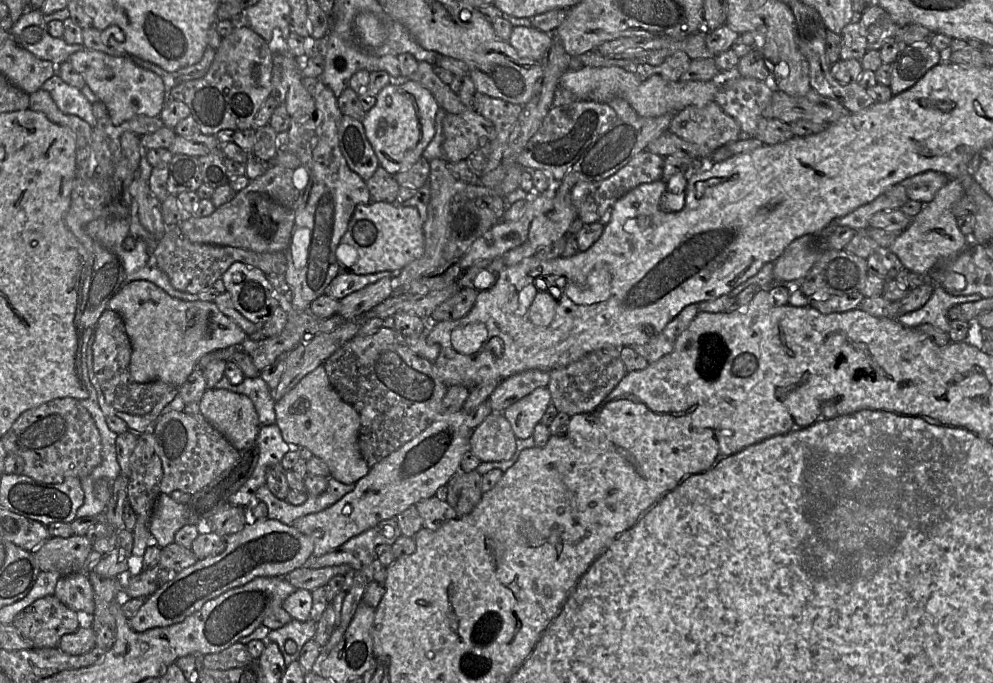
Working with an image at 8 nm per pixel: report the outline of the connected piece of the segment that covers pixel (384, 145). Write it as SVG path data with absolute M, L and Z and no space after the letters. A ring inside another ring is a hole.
M410 78L391 80L377 94L375 105L361 121L379 165L391 175L412 167L434 136L438 108L432 93L419 83Z

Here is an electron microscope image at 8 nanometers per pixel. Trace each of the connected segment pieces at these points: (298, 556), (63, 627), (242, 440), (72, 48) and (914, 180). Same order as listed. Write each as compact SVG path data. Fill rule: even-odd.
M268 518L249 519L241 531L222 538L226 543L222 553L198 560L177 572L170 581L145 600L137 613L128 619L135 632L182 622L200 610L207 601L257 577L285 577L291 571L303 567L311 558L314 549L314 538L311 535L305 535L291 525Z
M51 595L34 601L15 617L12 625L23 638L33 642L34 648L55 648L64 635L84 624L81 618Z
M207 388L198 404L200 414L237 450L256 441L260 424L247 396L226 389Z
M43 29L42 37L37 43L18 42L18 44L37 58L48 60L55 65L67 61L70 55L83 49L83 45L68 44L63 38L52 37L45 29Z
M926 171L909 177L900 184L906 189L908 199L927 204L949 181L950 178L944 173Z

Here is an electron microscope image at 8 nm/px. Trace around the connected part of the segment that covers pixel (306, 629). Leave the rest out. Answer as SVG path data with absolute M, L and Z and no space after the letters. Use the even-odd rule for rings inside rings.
M292 619L288 624L281 628L270 630L267 641L275 642L281 651L286 666L293 661L298 660L303 645L313 639L316 633L316 622L309 619L308 621L299 621ZM287 640L292 640L296 644L296 652L288 654L284 645Z

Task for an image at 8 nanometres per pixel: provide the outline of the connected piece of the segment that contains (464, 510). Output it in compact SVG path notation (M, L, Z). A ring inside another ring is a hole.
M476 470L458 471L437 495L447 501L458 517L469 514L480 502L482 475Z

